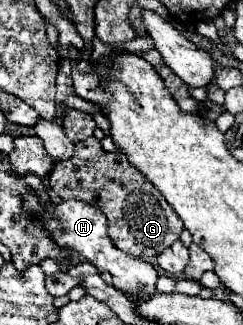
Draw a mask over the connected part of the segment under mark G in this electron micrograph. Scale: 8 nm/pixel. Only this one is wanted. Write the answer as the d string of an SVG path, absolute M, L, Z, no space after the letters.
M94 136L77 143L75 155L69 161L55 163L53 171L49 173L49 189L63 201L77 199L77 201L91 203L93 207L103 211L103 215L107 217L107 223L109 223L109 239L113 239L117 249L121 249L127 255L133 255L137 259L145 259L145 261L153 259L155 255L165 251L171 243L175 243L183 231L183 223L177 217L177 213L169 207L169 203L163 199L163 195L145 179L145 175L141 175L141 171L137 171L127 161L127 155L121 151L113 151L113 153L105 151L99 139Z

